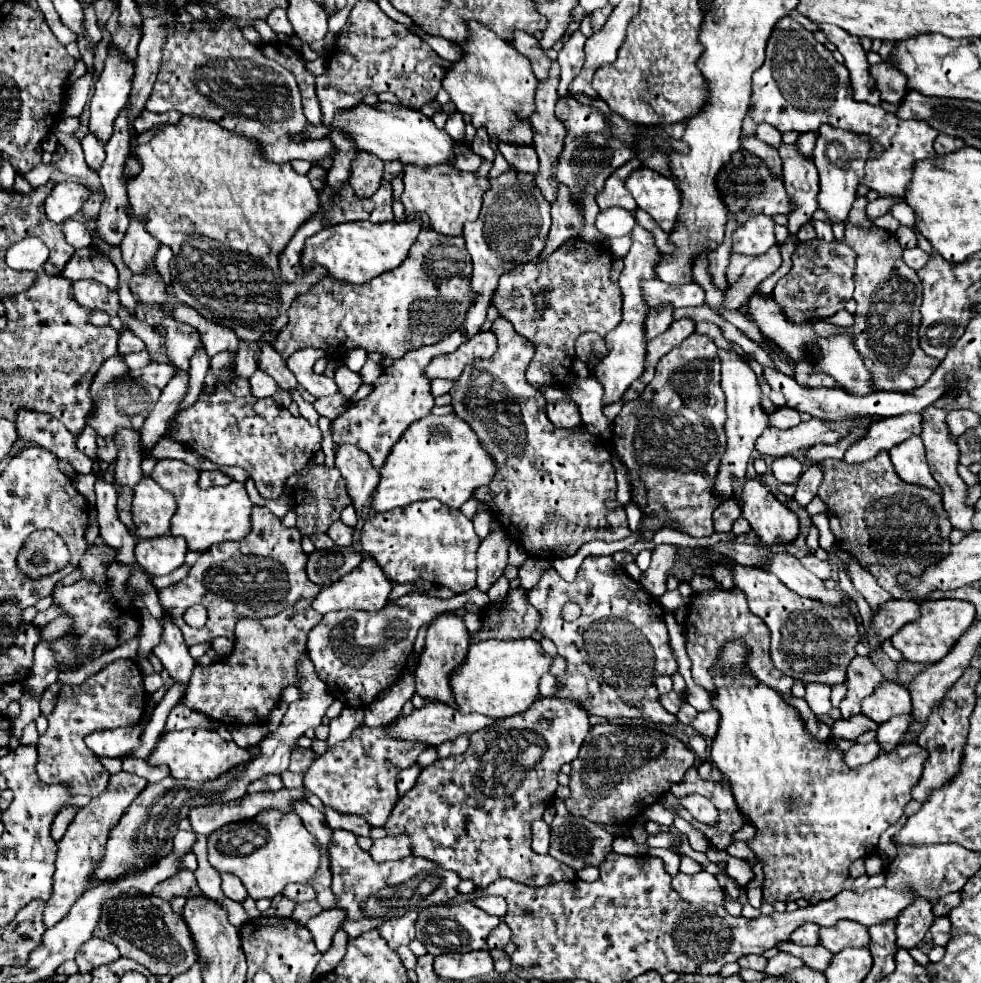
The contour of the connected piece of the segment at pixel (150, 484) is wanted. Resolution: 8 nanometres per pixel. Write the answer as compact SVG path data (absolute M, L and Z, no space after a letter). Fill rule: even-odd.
M144 476L134 490L132 520L140 538L164 536L170 530L170 516L176 512L176 498L164 492L150 476Z

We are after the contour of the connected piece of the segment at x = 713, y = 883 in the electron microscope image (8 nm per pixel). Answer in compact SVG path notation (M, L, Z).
M698 872L698 874L676 874L672 880L674 890L682 900L690 904L724 904L724 890L720 888L714 874Z

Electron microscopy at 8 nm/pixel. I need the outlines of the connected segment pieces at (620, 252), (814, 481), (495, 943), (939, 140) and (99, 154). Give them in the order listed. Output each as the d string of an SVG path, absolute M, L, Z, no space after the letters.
M630 234L610 240L610 250L612 250L616 256L620 256L620 258L630 250L630 246L632 246L632 236L630 236Z
M812 464L804 470L804 474L800 476L798 480L798 488L796 488L796 494L794 494L794 500L800 504L800 506L806 506L814 496L816 496L816 490L822 482L822 468Z
M502 922L500 924L500 928L494 928L492 930L492 934L488 936L488 948L490 950L494 950L494 948L504 948L508 942L510 942L510 936L512 936L512 932L510 932L510 928Z
M938 134L936 140L934 140L934 150L938 156L948 156L956 150L960 150L964 146L962 140L954 138L954 136L948 136L948 134Z
M88 132L82 138L82 148L84 148L84 156L86 156L86 164L94 170L100 168L100 164L104 162L104 144L100 142L100 138L94 132Z

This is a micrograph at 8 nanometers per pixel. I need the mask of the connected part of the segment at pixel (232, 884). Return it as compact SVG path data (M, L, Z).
M220 874L222 878L222 892L236 900L236 902L242 902L246 898L246 892L244 892L244 884L240 884L240 880L236 880L236 876L228 876L228 874Z

